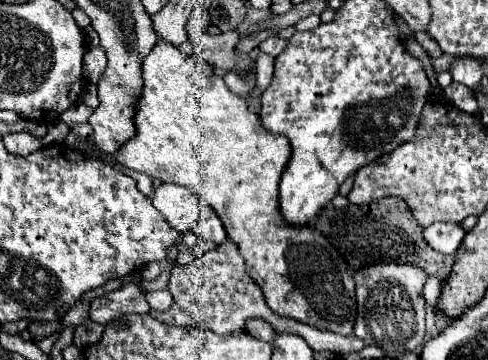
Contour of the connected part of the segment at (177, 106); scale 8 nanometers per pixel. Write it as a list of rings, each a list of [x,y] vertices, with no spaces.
[[[156,44],[144,58],[144,92],[134,116],[136,136],[110,158],[124,168],[144,172],[162,182],[190,188],[222,220],[228,238],[246,260],[246,272],[262,288],[266,304],[280,316],[292,316],[308,326],[350,336],[356,320],[354,280],[346,260],[330,246],[328,238],[312,226],[288,226],[280,214],[278,186],[290,160],[292,148],[286,136],[268,132],[256,114],[248,112],[246,100],[228,90],[214,68],[198,56],[180,52],[172,44]]]

